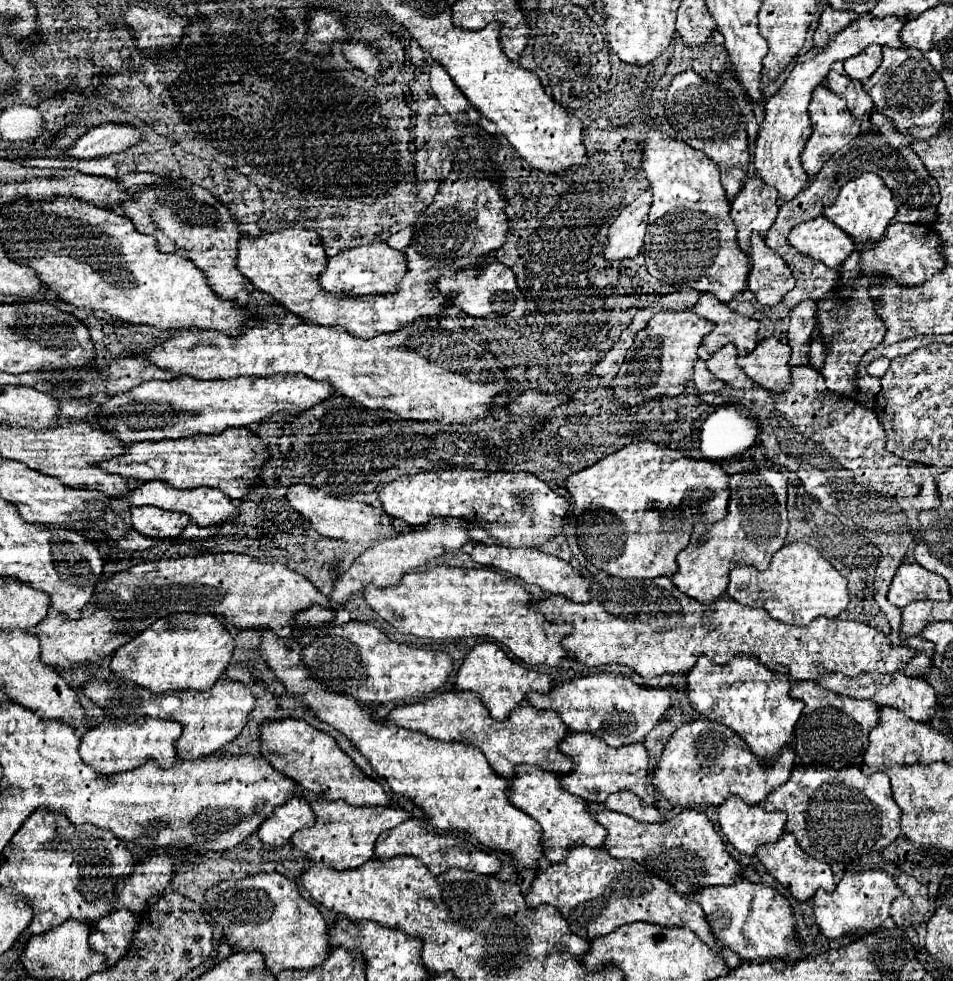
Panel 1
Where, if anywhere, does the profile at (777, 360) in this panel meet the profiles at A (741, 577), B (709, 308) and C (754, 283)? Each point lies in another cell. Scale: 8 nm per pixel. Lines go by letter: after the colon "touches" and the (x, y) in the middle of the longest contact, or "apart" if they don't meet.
A: apart
B: touches (751, 350)
C: apart

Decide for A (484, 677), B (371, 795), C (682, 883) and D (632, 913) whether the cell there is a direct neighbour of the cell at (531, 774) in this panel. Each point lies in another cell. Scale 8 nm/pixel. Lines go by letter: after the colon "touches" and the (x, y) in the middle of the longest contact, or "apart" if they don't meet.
A: apart
B: apart
C: touches (598, 822)
D: touches (585, 844)

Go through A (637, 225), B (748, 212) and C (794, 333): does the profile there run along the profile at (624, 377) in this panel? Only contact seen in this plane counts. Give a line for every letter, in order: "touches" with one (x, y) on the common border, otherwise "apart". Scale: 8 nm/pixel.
A: apart
B: apart
C: apart

